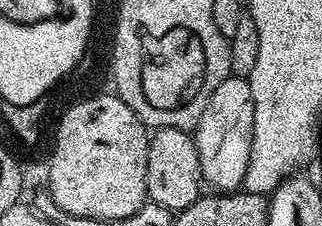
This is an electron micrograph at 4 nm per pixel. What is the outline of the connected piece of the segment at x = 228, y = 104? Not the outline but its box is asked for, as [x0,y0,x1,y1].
[194,77,254,193]

